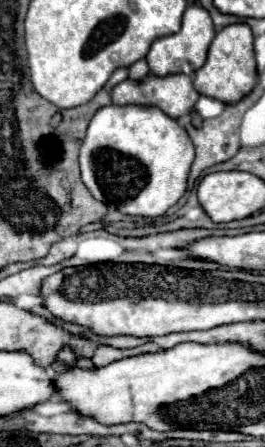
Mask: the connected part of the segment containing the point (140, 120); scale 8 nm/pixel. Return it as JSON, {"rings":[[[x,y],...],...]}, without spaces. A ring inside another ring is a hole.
{"rings":[[[106,105],[96,111],[88,125],[88,133],[80,148],[80,173],[92,197],[124,215],[160,217],[186,193],[190,165],[194,161],[194,145],[176,119],[166,117],[160,109],[140,105]]]}

